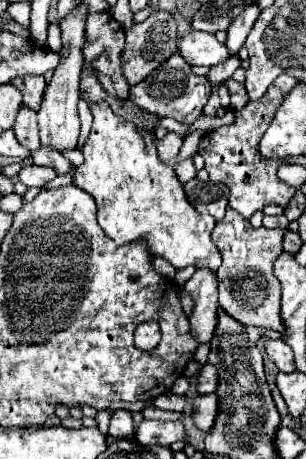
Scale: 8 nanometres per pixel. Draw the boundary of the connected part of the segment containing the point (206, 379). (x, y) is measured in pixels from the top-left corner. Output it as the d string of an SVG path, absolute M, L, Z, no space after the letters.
M205 364L197 374L197 392L209 394L215 392L215 388L217 388L217 372L213 372L211 364Z

